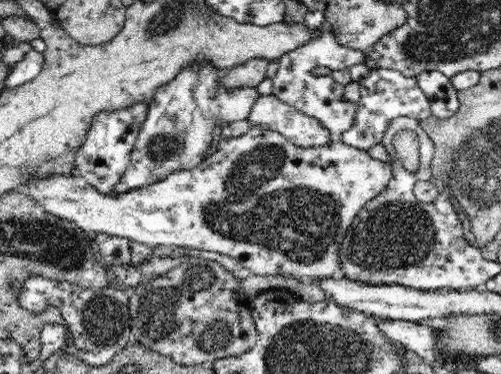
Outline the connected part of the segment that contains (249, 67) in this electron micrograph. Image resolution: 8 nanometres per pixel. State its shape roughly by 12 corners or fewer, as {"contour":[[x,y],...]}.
{"contour":[[255,58],[223,70],[220,87],[228,91],[257,87],[268,61]]}

